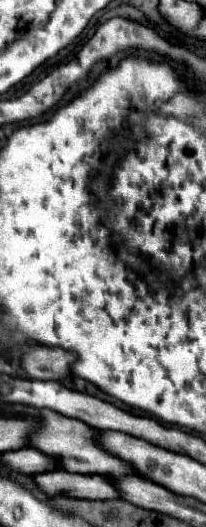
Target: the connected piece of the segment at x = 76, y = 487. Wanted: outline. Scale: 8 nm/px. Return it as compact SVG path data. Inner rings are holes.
M66 470L60 472L44 472L36 476L38 486L46 494L66 494L74 498L90 498L90 500L114 500L122 498L118 488L108 476L100 474L72 474Z

